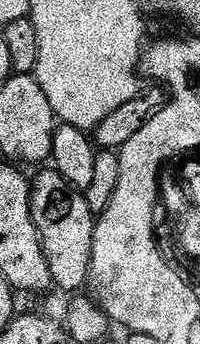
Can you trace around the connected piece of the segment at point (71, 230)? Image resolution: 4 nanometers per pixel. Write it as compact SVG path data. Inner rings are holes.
M41 168L41 173L36 178L33 176L30 181L32 218L40 232L40 242L48 260L53 286L57 290L65 289L68 295L72 295L83 290L88 284L96 221L88 206L87 196L70 183L66 183L66 179L62 179L62 175L57 173L55 168L44 168Z

